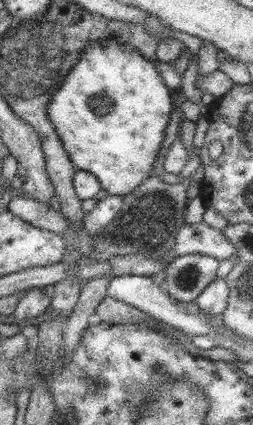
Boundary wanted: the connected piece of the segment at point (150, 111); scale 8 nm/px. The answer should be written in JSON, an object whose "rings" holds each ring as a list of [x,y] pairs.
{"rings":[[[114,40],[101,42],[101,44],[94,42],[89,48],[81,52],[79,58],[77,56],[77,62],[74,62],[74,65],[70,67],[70,71],[68,71],[66,77],[62,79],[60,87],[50,95],[50,101],[48,101],[46,112],[48,112],[48,120],[52,122],[52,126],[54,126],[54,130],[56,130],[62,148],[68,155],[74,169],[93,174],[100,184],[101,189],[107,191],[108,195],[124,197],[126,194],[132,193],[140,184],[145,184],[147,181],[151,180],[149,178],[149,172],[154,160],[156,160],[156,154],[164,138],[164,131],[173,106],[170,101],[170,92],[168,92],[168,89],[169,88],[166,88],[166,85],[164,85],[164,81],[162,81],[162,77],[160,77],[160,73],[158,73],[154,62],[145,60],[134,48],[125,46],[125,44],[115,42]]]}

